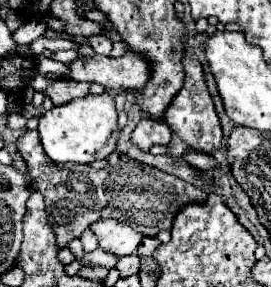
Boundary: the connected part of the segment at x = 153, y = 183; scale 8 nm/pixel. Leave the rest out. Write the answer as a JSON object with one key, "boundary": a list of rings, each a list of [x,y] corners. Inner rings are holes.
{"boundary":[[[26,130],[16,140],[16,148],[20,158],[26,162],[34,190],[38,190],[44,200],[48,196],[62,196],[62,208],[60,204],[54,204],[58,200],[46,200],[46,206],[52,206],[46,208],[48,222],[54,226],[60,248],[64,248],[72,238],[78,238],[90,224],[98,222],[100,218],[116,218],[120,222],[132,224],[144,236],[156,236],[160,230],[170,230],[174,216],[186,202],[204,202],[208,198],[202,188],[196,188],[158,168],[136,162],[120,152],[112,152],[108,166],[102,170],[82,164],[72,164],[72,168],[56,166],[44,154],[38,130]],[[52,210],[66,210],[66,214],[70,214],[68,224],[64,224],[64,220],[60,220],[60,216],[56,216]]]}

